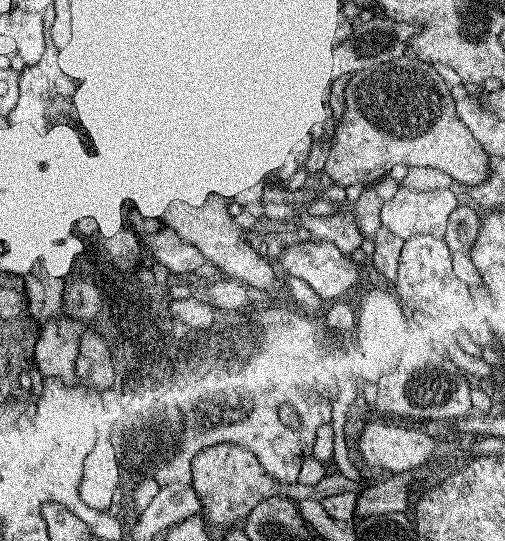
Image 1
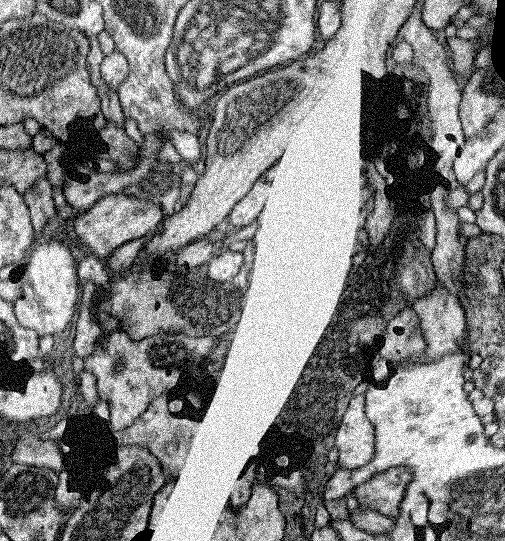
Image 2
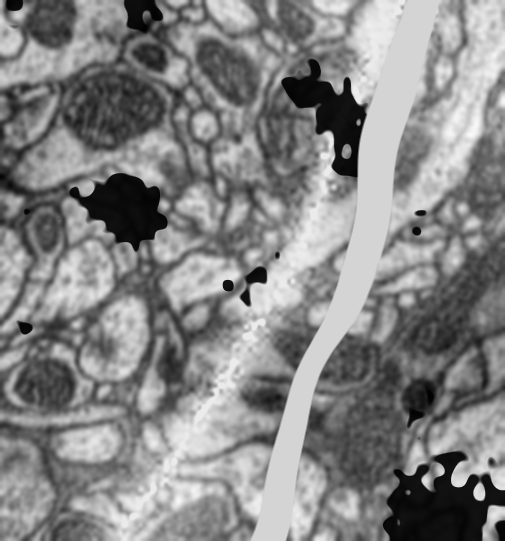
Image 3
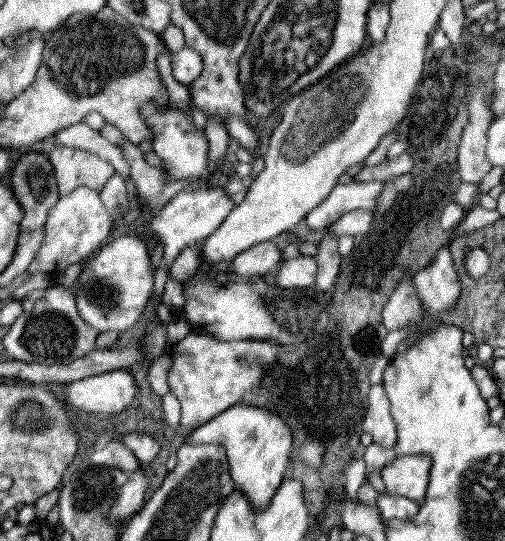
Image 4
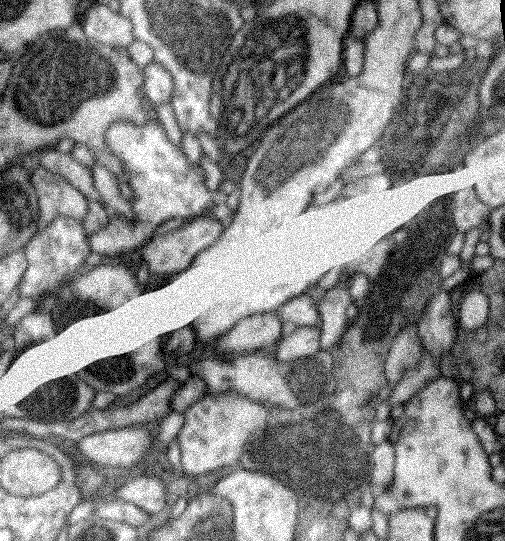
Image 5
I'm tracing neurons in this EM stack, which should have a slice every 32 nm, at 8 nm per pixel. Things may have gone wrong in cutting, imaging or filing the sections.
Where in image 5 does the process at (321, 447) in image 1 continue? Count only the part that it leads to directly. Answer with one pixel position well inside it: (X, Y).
(171, 424)

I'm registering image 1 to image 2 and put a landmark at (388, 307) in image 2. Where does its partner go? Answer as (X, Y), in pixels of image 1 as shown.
(111, 328)

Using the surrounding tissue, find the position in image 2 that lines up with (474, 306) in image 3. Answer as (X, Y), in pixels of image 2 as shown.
(399, 265)

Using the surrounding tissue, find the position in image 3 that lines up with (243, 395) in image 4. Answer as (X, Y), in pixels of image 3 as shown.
(257, 433)

